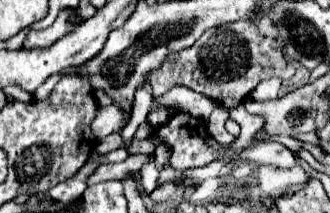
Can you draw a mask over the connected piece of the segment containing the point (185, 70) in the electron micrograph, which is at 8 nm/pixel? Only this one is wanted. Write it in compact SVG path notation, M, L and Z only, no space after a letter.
M237 21L207 31L193 47L187 47L179 53L169 53L159 69L149 73L147 83L153 87L155 97L167 93L175 85L185 85L211 97L221 107L231 109L237 107L259 81L269 77L291 79L293 75L295 67L283 57L283 45L277 37L261 33L253 21Z

